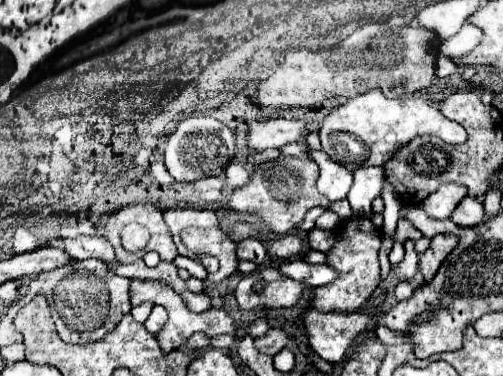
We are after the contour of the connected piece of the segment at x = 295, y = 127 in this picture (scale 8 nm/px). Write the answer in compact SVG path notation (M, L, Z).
M271 118L261 122L251 122L247 130L247 148L251 150L267 150L281 148L293 140L301 140L309 130L301 120L285 120Z

